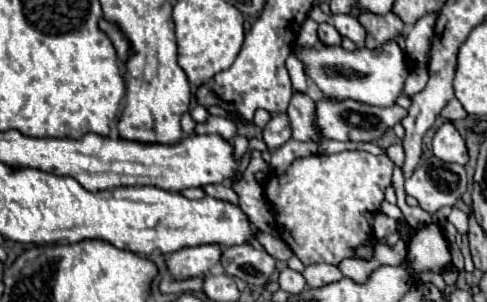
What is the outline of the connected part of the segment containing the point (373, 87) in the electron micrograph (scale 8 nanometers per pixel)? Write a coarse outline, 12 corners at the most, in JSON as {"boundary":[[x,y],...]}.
{"boundary":[[392,39],[292,53],[330,101],[394,105],[412,63]]}

